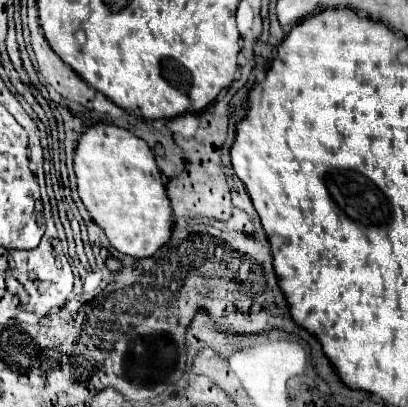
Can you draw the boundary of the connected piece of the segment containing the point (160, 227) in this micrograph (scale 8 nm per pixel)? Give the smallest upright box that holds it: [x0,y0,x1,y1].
[75,123,173,259]

